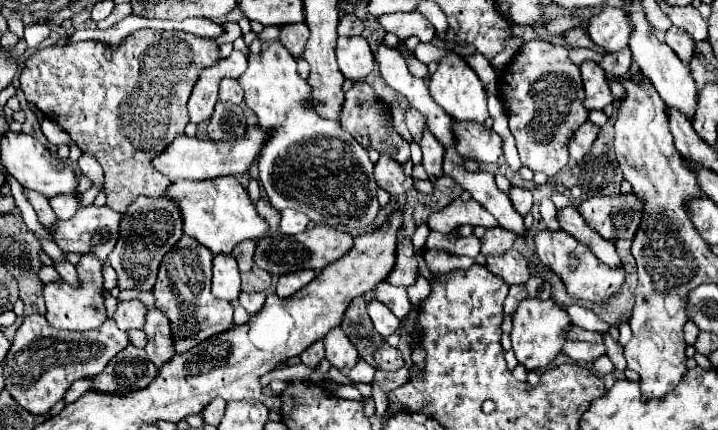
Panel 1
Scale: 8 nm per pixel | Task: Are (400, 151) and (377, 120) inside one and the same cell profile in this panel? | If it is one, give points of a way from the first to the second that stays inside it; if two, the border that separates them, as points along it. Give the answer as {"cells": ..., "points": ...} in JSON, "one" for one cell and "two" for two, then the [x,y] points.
{"cells":"one","points":[[403,150]]}

